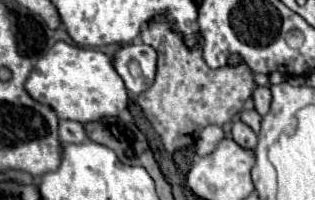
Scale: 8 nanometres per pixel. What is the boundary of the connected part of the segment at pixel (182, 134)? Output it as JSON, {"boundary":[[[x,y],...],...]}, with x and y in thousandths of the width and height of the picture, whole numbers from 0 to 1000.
{"boundary":[[[492,80],[448,160],[448,200],[486,230],[505,290],[492,410],[473,450],[441,470],[435,520],[454,540],[467,600],[511,680],[511,710],[517,730],[530,730],[530,760],[556,760],[575,730],[613,720],[619,660],[644,650],[651,630],[708,630],[714,610],[733,610],[810,450],[797,340],[771,300],[746,330],[714,320],[683,350],[663,340],[644,300],[632,220],[594,240],[581,180],[549,140],[549,120],[524,80]]]}

